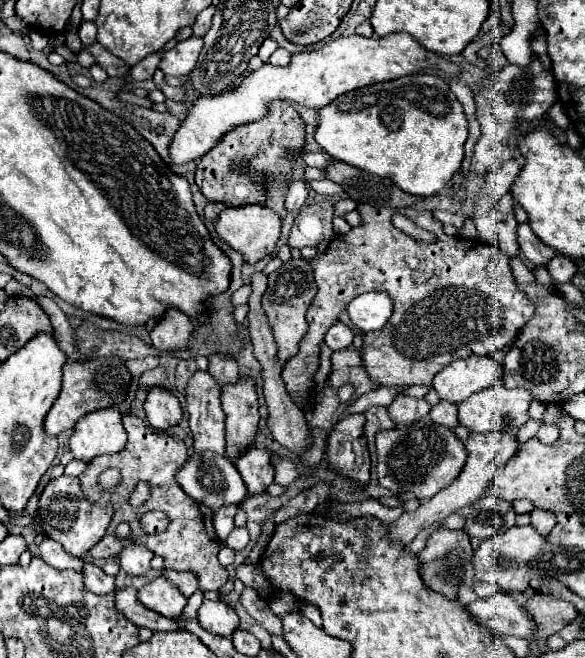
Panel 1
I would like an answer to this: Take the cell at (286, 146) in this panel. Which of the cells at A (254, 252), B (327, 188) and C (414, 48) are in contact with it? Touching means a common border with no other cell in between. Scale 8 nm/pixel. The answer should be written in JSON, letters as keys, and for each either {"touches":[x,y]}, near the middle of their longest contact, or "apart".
{"A":{"touches":[247,204]},"B":"apart","C":{"touches":[246,124]}}

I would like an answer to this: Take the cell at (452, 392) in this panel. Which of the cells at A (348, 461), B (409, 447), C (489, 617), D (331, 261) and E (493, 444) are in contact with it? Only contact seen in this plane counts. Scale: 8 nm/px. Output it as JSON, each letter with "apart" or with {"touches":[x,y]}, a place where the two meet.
{"A":"apart","B":"apart","C":"apart","D":{"touches":[456,359]},"E":"apart"}

